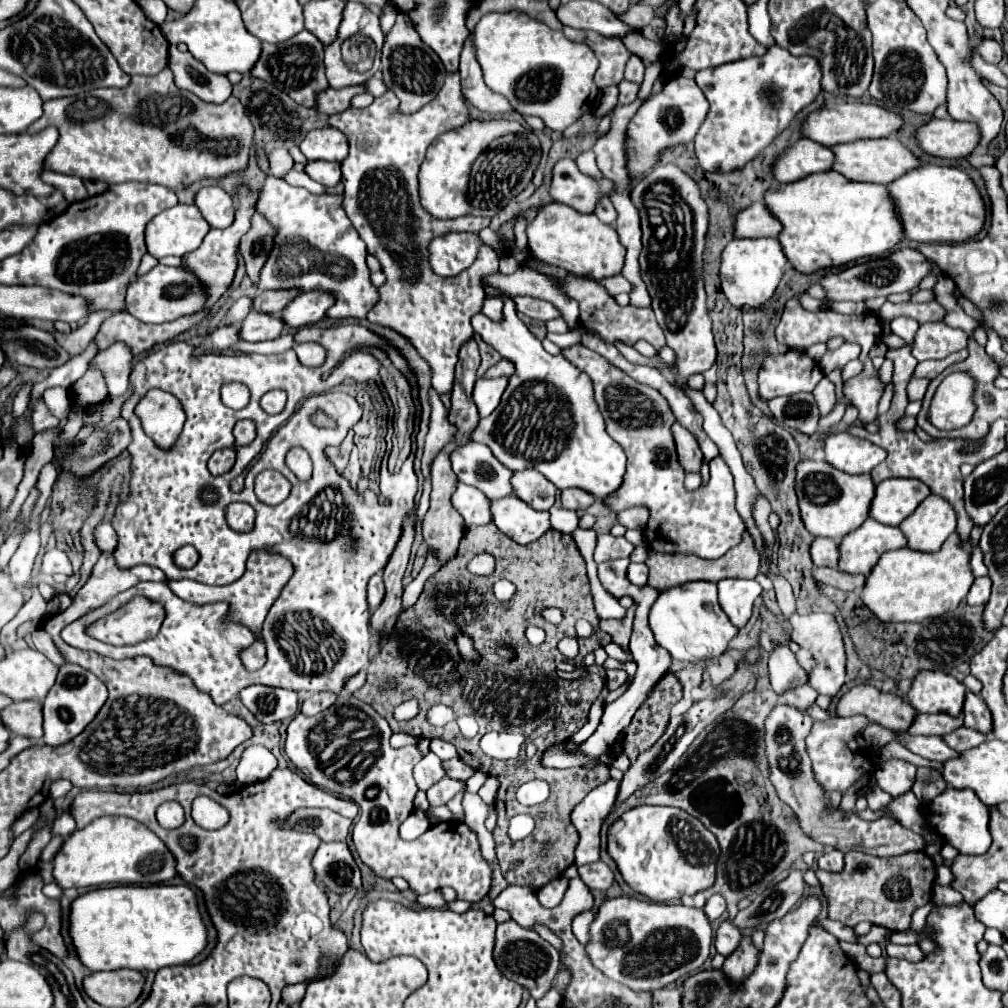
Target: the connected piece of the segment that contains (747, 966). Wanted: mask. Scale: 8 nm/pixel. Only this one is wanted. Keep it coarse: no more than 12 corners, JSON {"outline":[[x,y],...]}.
{"outline":[[742,934],[722,970],[738,986],[758,962],[756,946]]}

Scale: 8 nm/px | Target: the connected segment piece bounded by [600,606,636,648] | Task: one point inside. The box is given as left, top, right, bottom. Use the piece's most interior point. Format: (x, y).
(620, 630)

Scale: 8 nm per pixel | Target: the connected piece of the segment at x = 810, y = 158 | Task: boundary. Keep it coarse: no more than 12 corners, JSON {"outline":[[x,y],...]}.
{"outline":[[802,138],[780,154],[774,178],[796,182],[832,168],[828,146]]}

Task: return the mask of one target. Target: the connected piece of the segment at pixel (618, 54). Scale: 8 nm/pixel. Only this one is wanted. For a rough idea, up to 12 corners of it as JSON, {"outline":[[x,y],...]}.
{"outline":[[576,30],[562,32],[574,42],[586,42],[598,56],[594,76],[598,88],[624,78],[630,58],[618,36]]}

